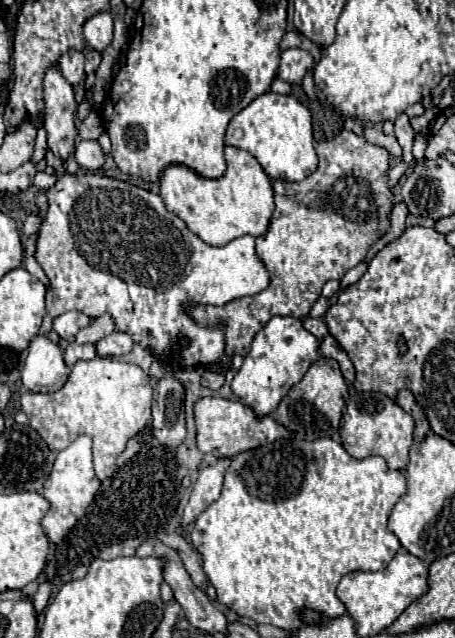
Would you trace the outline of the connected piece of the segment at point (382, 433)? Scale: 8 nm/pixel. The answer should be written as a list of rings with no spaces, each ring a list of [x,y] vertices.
[[[373,397],[373,399],[357,399],[347,403],[347,413],[341,421],[341,443],[345,451],[355,459],[365,459],[369,455],[379,455],[387,461],[391,469],[405,469],[409,463],[409,447],[413,443],[413,417],[405,413],[395,401],[389,397]]]

